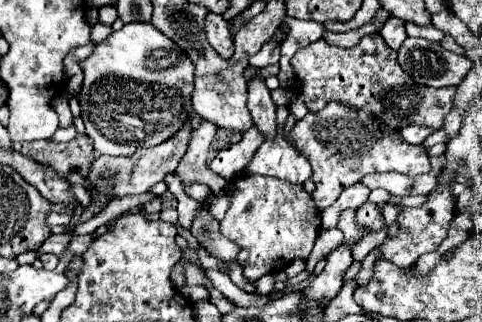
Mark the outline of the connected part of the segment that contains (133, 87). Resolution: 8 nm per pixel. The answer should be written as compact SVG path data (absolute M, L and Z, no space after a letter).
M128 23L120 31L110 33L98 43L88 59L80 63L84 71L84 85L78 95L82 107L82 119L86 135L92 137L94 149L100 155L132 155L138 147L152 147L170 139L192 113L190 91L194 89L194 65L178 51L166 35L154 29L150 23Z

